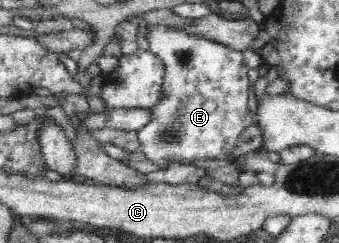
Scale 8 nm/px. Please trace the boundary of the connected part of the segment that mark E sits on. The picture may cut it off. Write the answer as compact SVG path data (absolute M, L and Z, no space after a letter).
M150 25L147 41L149 50L166 64L164 99L150 109L154 112L154 121L142 127L137 135L147 159L156 163L160 169L166 169L168 165L187 164L195 159L226 158L233 150L241 131L252 125L256 118L247 106L252 72L244 62L243 51L168 25Z

